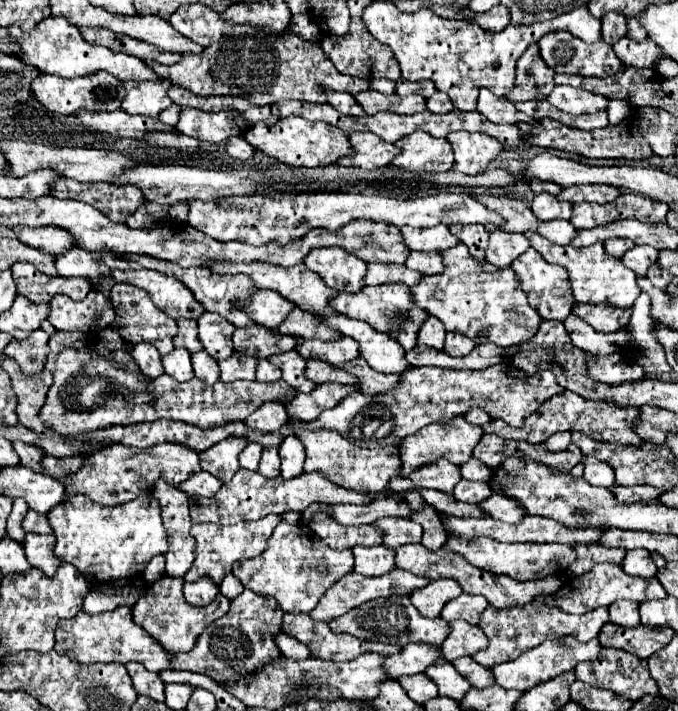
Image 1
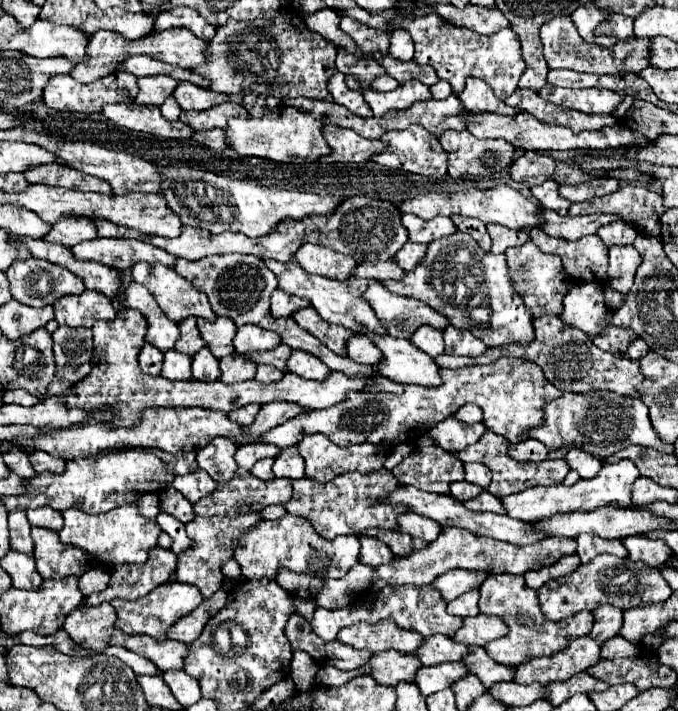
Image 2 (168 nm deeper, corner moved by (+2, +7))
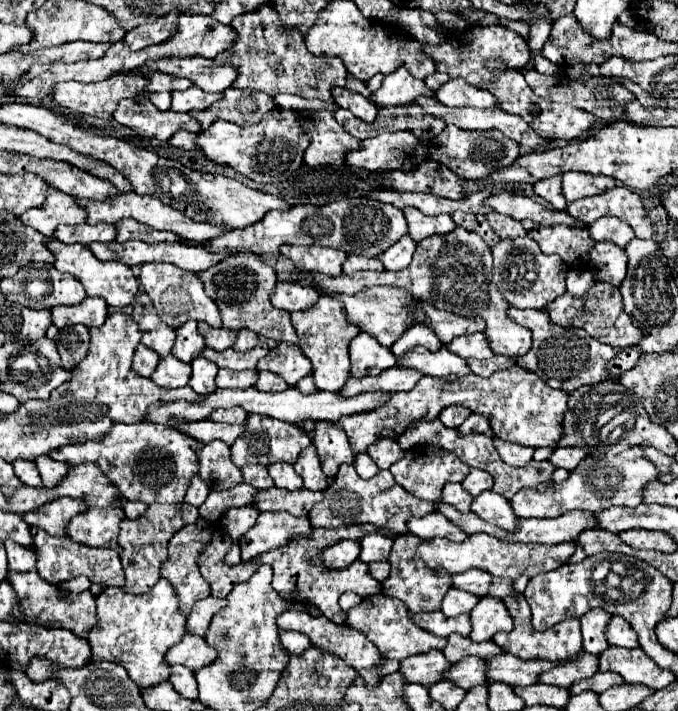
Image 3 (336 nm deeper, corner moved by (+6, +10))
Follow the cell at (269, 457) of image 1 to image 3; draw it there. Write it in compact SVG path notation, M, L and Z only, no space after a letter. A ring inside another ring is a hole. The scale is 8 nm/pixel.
M249 464L249 466L241 468L241 472L243 472L245 482L251 484L253 488L265 490L265 488L271 488L271 486L273 486L273 480L269 478L265 466L251 466L251 464Z

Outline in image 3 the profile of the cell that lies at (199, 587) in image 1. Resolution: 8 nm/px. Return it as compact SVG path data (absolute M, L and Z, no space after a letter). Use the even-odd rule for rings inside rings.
M159 580L147 594L131 594L123 588L105 588L97 596L97 626L89 632L91 662L117 662L127 672L129 678L143 690L157 686L169 678L169 664L165 662L165 652L183 640L187 634L187 618L179 610L179 600L175 590L167 580Z

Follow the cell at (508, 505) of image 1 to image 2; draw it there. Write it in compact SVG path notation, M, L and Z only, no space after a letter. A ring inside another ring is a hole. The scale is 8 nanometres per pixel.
M623 459L619 463L605 463L603 469L593 479L579 479L575 485L553 485L553 487L531 487L517 495L507 495L501 499L503 507L507 509L507 515L513 519L521 519L525 523L533 523L541 517L549 517L555 513L565 511L593 511L599 507L607 507L613 501L619 501L619 505L629 507L631 505L631 485L639 477L637 467Z

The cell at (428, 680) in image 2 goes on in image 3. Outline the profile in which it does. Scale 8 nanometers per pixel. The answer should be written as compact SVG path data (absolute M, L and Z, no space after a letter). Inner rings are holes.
M467 656L465 660L453 664L447 672L445 672L445 680L451 680L453 684L469 690L475 688L477 684L489 686L489 678L485 676L485 658L475 658L475 656Z

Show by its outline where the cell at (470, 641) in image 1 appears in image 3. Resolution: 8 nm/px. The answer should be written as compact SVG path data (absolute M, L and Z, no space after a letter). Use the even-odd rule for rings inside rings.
M485 596L479 600L479 604L471 612L471 622L473 622L473 632L471 640L483 642L491 640L497 632L513 630L513 618L505 604L493 596Z

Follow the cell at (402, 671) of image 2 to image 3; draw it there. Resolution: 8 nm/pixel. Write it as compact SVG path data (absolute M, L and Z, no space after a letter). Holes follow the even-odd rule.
M431 650L427 654L409 656L401 660L401 674L407 678L407 682L433 686L443 680L443 672L449 670L449 660L445 660L441 650Z

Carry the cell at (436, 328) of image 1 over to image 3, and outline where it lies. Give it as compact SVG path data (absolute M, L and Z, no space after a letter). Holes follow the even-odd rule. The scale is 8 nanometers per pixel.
M415 324L413 328L409 328L391 348L391 352L395 354L397 360L401 360L401 356L405 356L405 352L409 352L409 348L417 348L417 346L425 346L427 350L439 350L441 342L435 336L435 332L429 326L423 324Z

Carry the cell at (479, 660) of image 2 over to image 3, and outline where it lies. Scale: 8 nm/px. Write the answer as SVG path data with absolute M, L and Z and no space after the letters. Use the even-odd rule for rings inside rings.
M499 654L487 658L487 676L491 682L505 682L509 686L531 686L537 676L561 662L549 660L521 660L513 654Z

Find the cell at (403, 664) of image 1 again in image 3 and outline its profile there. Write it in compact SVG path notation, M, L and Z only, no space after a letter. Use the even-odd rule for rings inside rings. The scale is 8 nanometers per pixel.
M451 634L449 638L449 644L443 648L443 654L449 662L461 662L465 656L481 656L481 658L487 658L487 656L497 656L497 654L503 654L501 648L497 648L495 642L473 642L469 640L467 636L461 636L461 634Z

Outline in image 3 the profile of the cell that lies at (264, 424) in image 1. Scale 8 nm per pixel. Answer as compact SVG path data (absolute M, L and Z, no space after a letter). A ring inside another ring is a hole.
M229 408L229 410L217 410L209 414L209 420L213 422L227 422L227 424L245 424L247 412L241 408Z

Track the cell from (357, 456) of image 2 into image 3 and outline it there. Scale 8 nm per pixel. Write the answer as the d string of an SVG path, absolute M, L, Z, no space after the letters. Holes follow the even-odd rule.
M311 444L309 448L305 448L299 456L299 462L295 464L295 472L303 478L303 488L305 490L325 490L327 488L327 478L321 470L315 446Z

